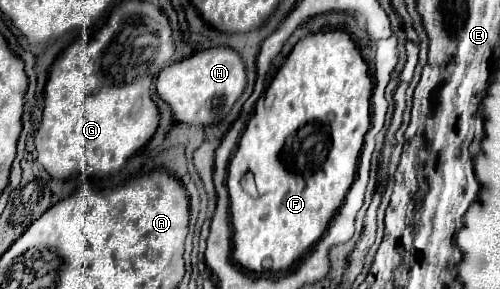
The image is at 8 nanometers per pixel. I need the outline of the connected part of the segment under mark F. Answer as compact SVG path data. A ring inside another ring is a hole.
M345 30L315 32L301 38L277 76L257 100L255 112L239 140L229 162L229 200L233 224L233 258L251 272L287 270L301 254L305 254L325 232L329 220L341 206L347 190L355 180L357 156L363 136L371 124L371 90L373 80L367 64ZM243 170L253 170L261 198L253 200L239 188Z

